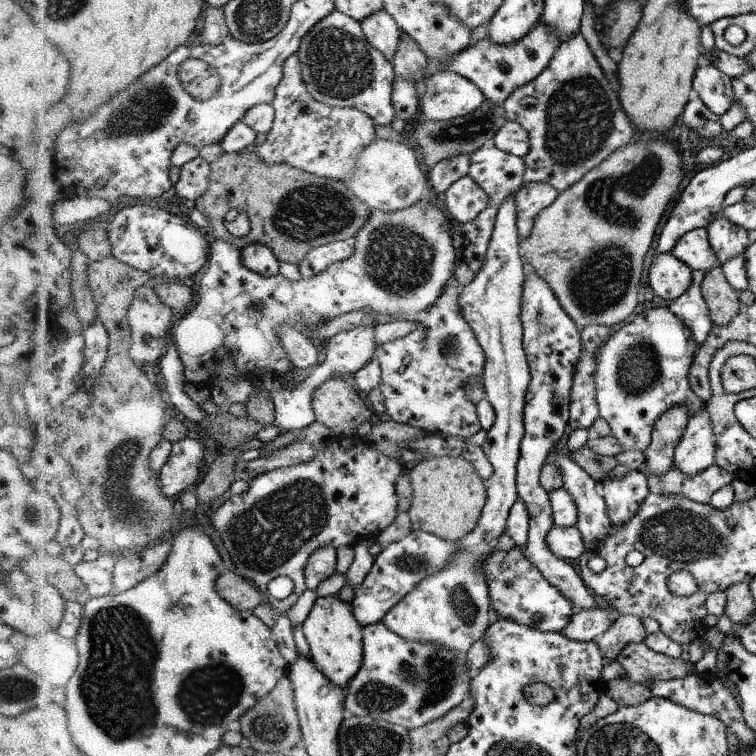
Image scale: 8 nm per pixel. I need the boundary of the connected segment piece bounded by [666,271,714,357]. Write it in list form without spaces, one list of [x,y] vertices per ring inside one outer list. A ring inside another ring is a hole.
[[[694,271],[693,285],[690,289],[681,298],[666,303],[669,310],[684,322],[688,334],[695,341],[697,348],[694,357],[697,356],[698,350],[714,326],[709,316],[708,306],[701,296],[700,286],[704,276],[701,271]]]

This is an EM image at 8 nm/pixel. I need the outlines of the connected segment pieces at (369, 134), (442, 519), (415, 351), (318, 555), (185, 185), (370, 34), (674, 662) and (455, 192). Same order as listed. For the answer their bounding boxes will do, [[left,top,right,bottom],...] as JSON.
[[257,54,374,183],[407,457,486,542],[375,278,485,440],[305,547,337,591],[176,157,213,201],[360,8,400,61],[616,642,694,686],[442,175,489,224]]

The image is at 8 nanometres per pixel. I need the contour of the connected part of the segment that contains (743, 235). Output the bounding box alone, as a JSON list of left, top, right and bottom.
[706,212,748,264]

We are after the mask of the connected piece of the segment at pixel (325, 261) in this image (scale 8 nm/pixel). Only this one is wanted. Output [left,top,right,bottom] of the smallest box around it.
[298,241,355,278]

